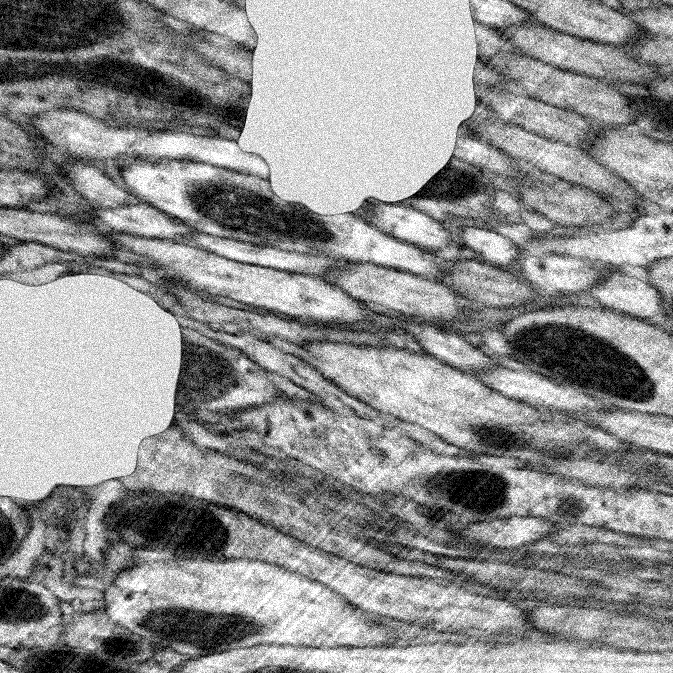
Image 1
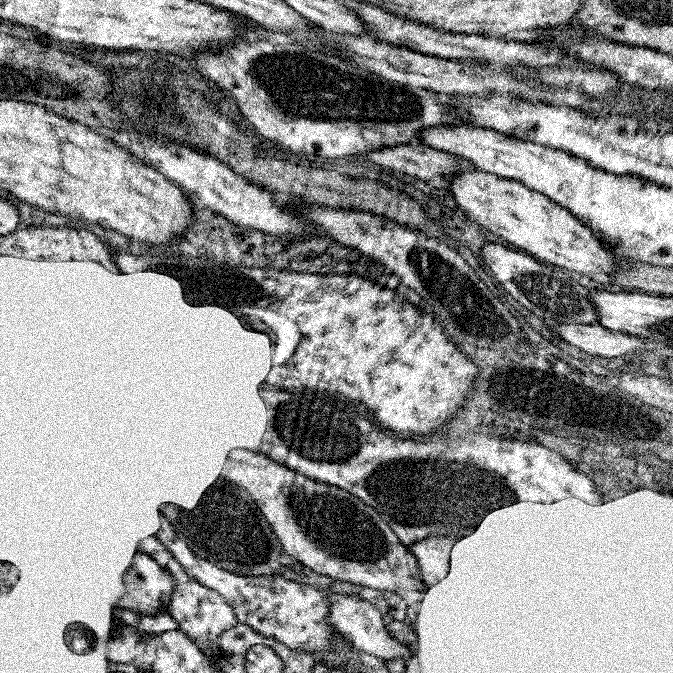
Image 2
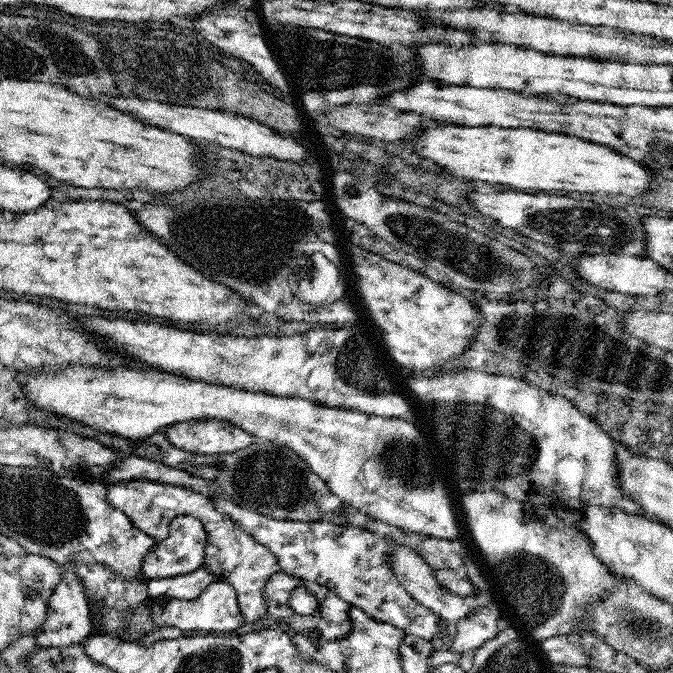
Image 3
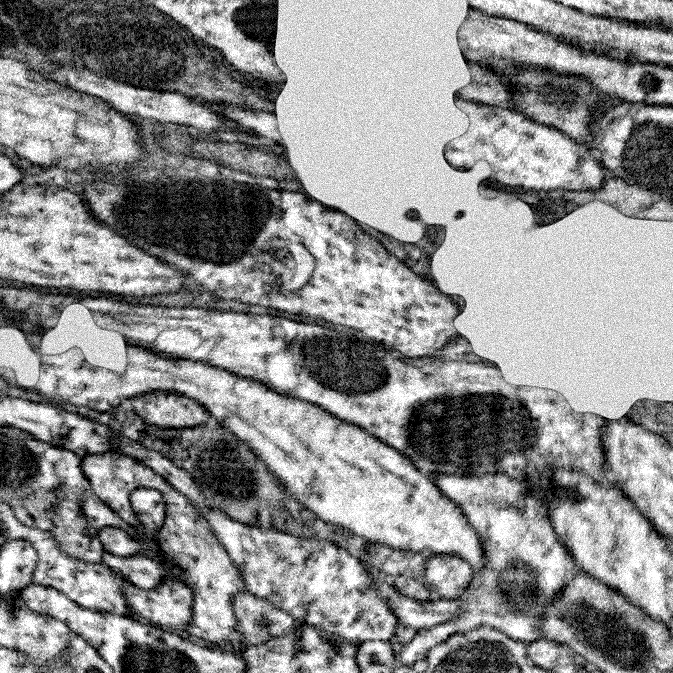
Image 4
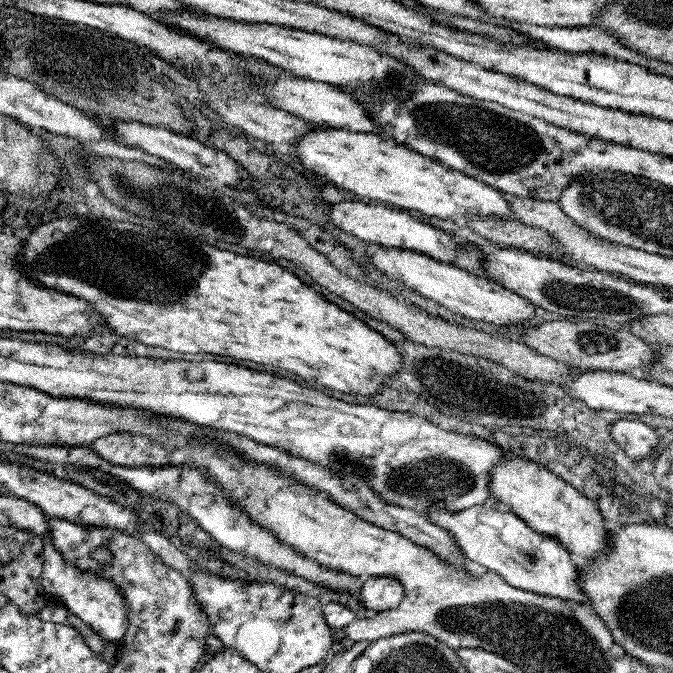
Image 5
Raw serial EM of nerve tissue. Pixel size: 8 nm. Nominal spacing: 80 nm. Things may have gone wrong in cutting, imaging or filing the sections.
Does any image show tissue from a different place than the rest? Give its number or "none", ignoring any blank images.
1

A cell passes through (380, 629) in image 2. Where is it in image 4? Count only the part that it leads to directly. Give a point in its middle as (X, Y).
(415, 615)

